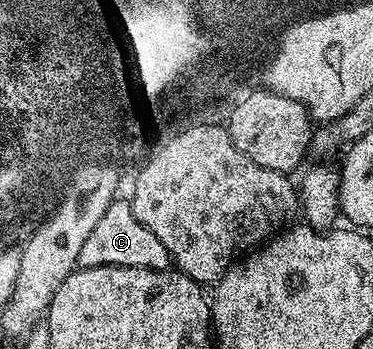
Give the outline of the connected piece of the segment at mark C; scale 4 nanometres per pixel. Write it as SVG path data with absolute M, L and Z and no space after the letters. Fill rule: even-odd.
M112 199L111 204L101 214L97 226L89 233L89 238L81 245L78 261L79 268L100 268L101 266L117 266L118 268L158 268L167 270L172 267L171 256L157 242L157 236L133 214L130 203L126 199Z

